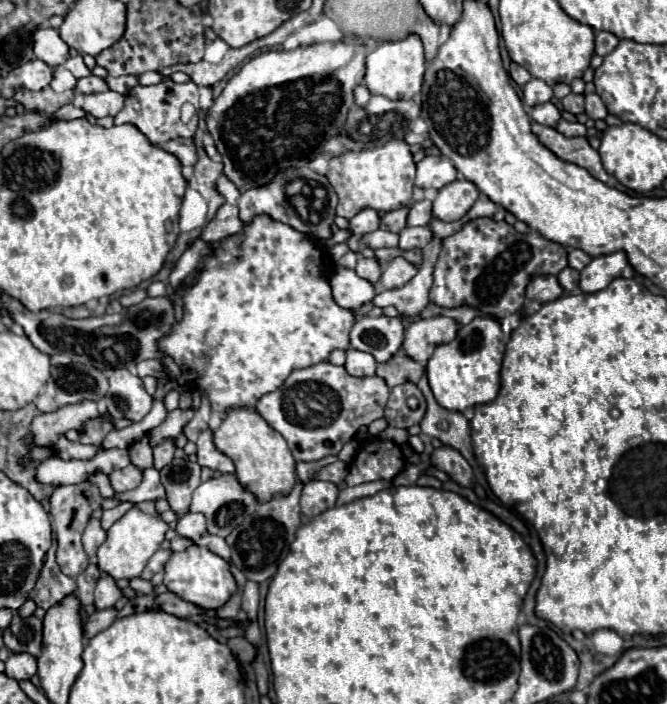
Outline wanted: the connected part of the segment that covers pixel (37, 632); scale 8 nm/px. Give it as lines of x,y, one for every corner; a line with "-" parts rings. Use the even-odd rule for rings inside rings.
34,615
28,619
16,619
2,633
2,637
4,637
4,645
12,653
30,653
38,657
42,647
42,621

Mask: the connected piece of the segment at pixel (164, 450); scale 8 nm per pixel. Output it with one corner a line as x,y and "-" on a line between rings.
164,441
164,443
160,443
160,445
156,445
154,447
154,469
162,469
162,467
166,467
166,463
170,463
172,459
174,459
174,441

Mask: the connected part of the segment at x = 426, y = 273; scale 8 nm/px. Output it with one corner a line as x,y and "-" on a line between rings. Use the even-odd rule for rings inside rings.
432,239
422,249
422,265
420,265
420,271
418,271
418,275
410,283
406,283
400,289
376,293
376,297
370,303
353,311
354,316
358,317
367,314
373,307
394,305
404,317
414,317
420,309
424,309
428,305
426,291
430,291
430,287
434,283
432,273
434,273
434,263
438,261
440,249
442,249
442,241
440,239

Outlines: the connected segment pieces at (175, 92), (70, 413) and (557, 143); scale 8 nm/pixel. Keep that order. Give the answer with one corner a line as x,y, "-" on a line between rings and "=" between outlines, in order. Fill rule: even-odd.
164,79
162,83
156,83
150,87
138,85
138,87
134,87
134,91
130,91
126,95
124,109
114,117
114,121
116,121
116,125
130,123
130,125
138,127
152,145
162,145
170,139
178,139
178,137
194,137
198,123
184,125
180,121
180,109
184,103
192,103
194,107
198,105
198,85
192,81
178,85
172,79
=
84,401
78,405
62,407
54,413
38,415
30,425
32,443
40,447
54,447
60,435
64,435
68,429
78,429
84,421
96,415
98,415
98,405
94,401
=
532,123
532,133
558,159
562,159
566,163
574,163
578,167
584,167
584,169
588,169
588,173
592,177
596,177
602,183
608,183
610,175
604,171
598,151
594,151
584,137
572,137
572,139
568,139
568,137
560,135
556,129
546,127
546,125
538,125
538,123

